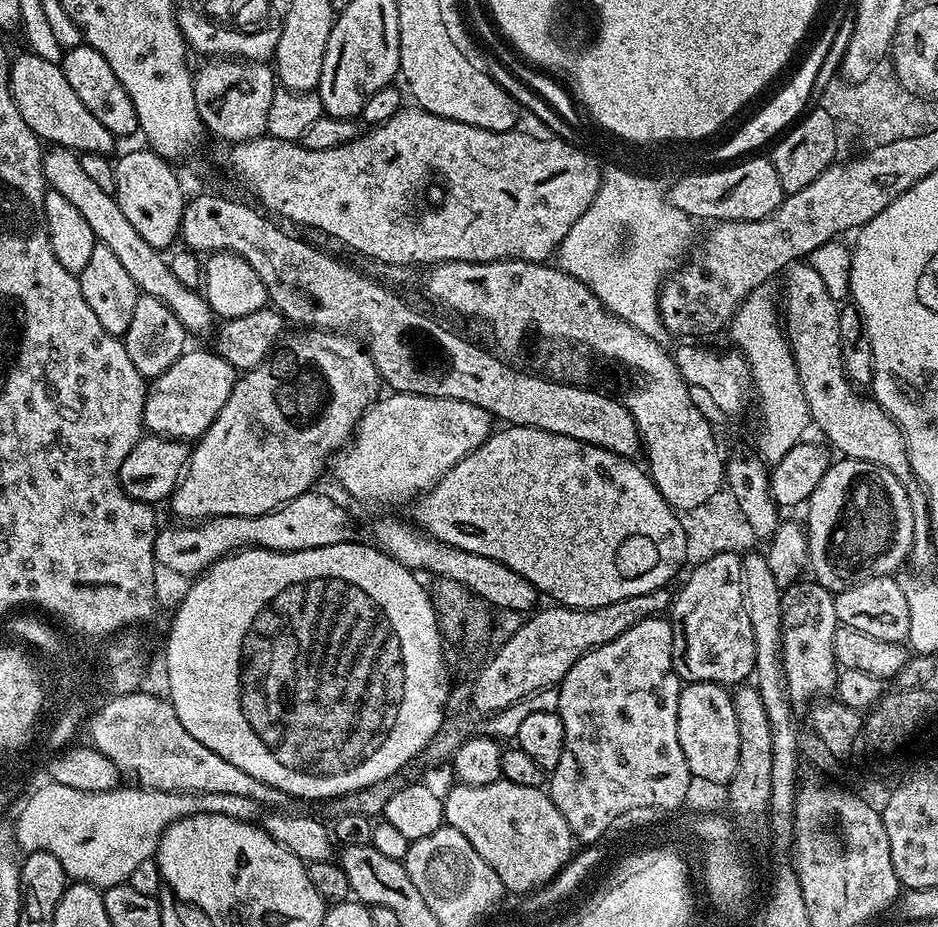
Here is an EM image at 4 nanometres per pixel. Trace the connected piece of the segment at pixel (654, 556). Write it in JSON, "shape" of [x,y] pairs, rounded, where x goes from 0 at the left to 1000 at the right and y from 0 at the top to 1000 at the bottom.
{"shape":[[[537,460],[526,465],[514,481],[510,481],[501,490],[497,490],[470,515],[466,522],[461,523],[447,536],[443,544],[443,561],[451,573],[469,583],[472,587],[484,589],[488,593],[497,593],[501,598],[514,598],[518,602],[527,602],[535,606],[535,611],[544,611],[548,619],[557,619],[561,628],[571,633],[577,644],[585,643],[585,648],[602,656],[636,656],[650,654],[650,649],[663,649],[663,645],[676,645],[680,641],[693,641],[704,634],[712,634],[720,624],[721,616],[731,608],[731,576],[727,576],[727,563],[721,549],[706,537],[701,524],[695,519],[694,512],[686,504],[678,502],[677,495],[660,492],[654,488],[642,485],[632,479],[622,479],[612,472],[603,472],[599,468],[591,468],[586,464],[560,462],[558,460]]]}

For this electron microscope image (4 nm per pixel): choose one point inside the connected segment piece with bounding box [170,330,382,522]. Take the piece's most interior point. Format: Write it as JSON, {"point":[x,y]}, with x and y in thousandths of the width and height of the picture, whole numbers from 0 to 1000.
{"point":[305,450]}

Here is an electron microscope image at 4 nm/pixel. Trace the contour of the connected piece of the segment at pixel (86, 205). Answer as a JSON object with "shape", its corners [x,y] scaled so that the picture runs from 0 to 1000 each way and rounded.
{"shape":[[[63,157],[51,163],[45,168],[48,200],[54,206],[66,209],[66,214],[70,214],[70,218],[75,218],[75,222],[79,222],[79,227],[83,227],[87,235],[92,235],[92,244],[96,244],[103,260],[112,263],[125,276],[126,283],[130,283],[152,318],[163,319],[168,326],[176,328],[188,340],[197,359],[220,357],[226,345],[228,346],[228,338],[216,318],[210,312],[194,309],[194,304],[186,300],[182,284],[176,277],[175,280],[171,277],[174,276],[172,269],[160,265],[160,261],[156,261],[156,257],[151,257],[151,252],[147,252],[147,248],[139,244],[139,238],[134,236],[134,231],[130,231],[123,210],[107,204],[97,192],[92,192],[92,183],[87,183],[87,175],[82,165]]]}

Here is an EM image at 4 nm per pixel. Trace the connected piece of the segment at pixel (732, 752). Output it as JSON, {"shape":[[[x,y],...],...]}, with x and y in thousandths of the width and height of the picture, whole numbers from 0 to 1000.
{"shape":[[[730,737],[723,753],[723,800],[739,837],[775,847],[787,826],[787,775],[777,743],[770,738]]]}

